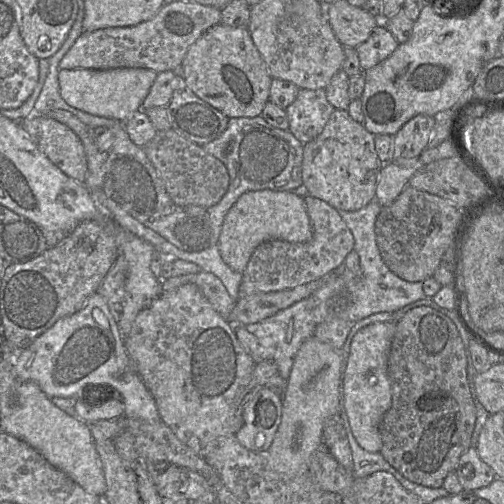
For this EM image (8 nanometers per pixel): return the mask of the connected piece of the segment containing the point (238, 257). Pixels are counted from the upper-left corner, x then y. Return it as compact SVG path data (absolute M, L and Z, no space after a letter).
M269 189L243 193L225 216L218 247L223 261L234 271L243 273L249 259L261 243L281 239L305 243L312 238L312 226L304 198L292 191Z

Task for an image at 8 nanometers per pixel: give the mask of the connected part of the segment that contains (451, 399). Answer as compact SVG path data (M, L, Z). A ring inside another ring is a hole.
M429 306L409 310L396 324L388 357L388 375L392 402L379 424L379 452L406 479L422 486L439 488L470 447L476 421L476 410L467 382L464 346L452 320Z

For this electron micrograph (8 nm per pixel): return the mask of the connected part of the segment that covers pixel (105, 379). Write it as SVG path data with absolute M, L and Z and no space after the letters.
M93 293L83 308L76 313L61 318L39 335L28 347L19 351L15 358L16 376L23 381L33 381L49 397L78 398L85 387L90 385L115 389L124 405L124 416L154 423L161 420L155 400L132 367L126 352L123 337L106 301L98 293Z

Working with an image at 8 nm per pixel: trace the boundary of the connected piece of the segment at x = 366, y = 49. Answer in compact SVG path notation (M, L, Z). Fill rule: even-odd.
M380 22L368 39L355 48L362 70L368 70L388 58L398 45L392 33Z

